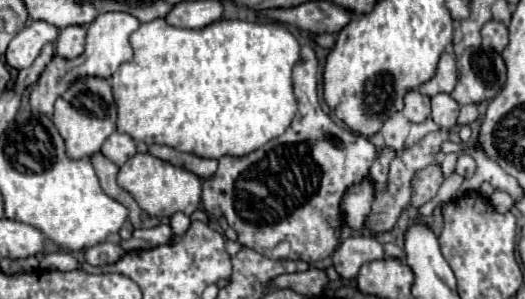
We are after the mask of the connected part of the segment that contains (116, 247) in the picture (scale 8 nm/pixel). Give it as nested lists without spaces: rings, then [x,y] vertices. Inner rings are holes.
[[[103,241],[85,251],[85,261],[89,265],[107,265],[107,263],[117,263],[123,255],[125,251],[117,241]]]

